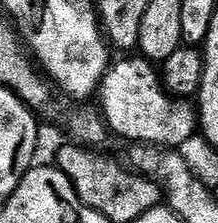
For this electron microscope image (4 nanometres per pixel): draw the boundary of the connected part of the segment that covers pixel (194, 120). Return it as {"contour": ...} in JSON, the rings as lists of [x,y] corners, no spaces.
{"contour":[[[137,56],[129,62],[120,62],[105,73],[98,86],[99,109],[111,133],[120,138],[129,138],[132,142],[149,142],[152,148],[184,148],[192,137],[198,134],[198,114],[195,109],[188,107],[187,101],[181,100],[168,93],[157,67],[153,63]]]}

